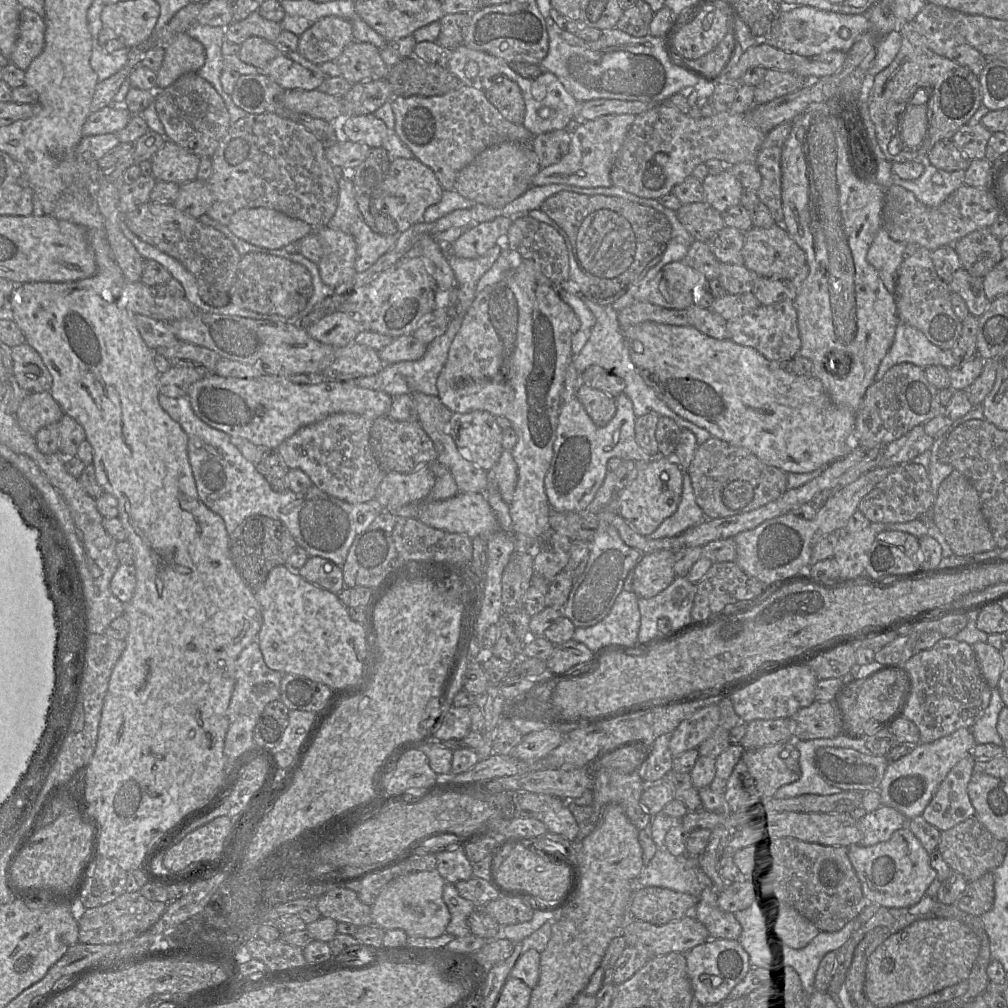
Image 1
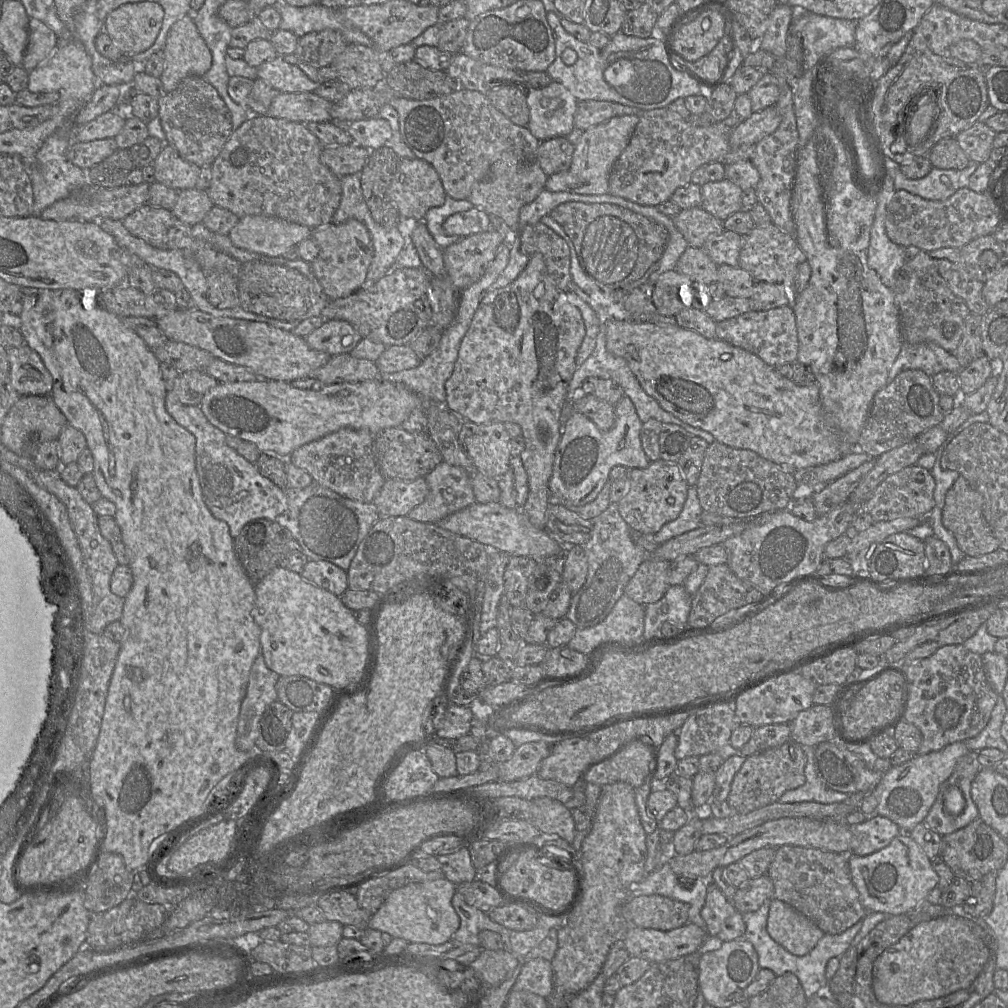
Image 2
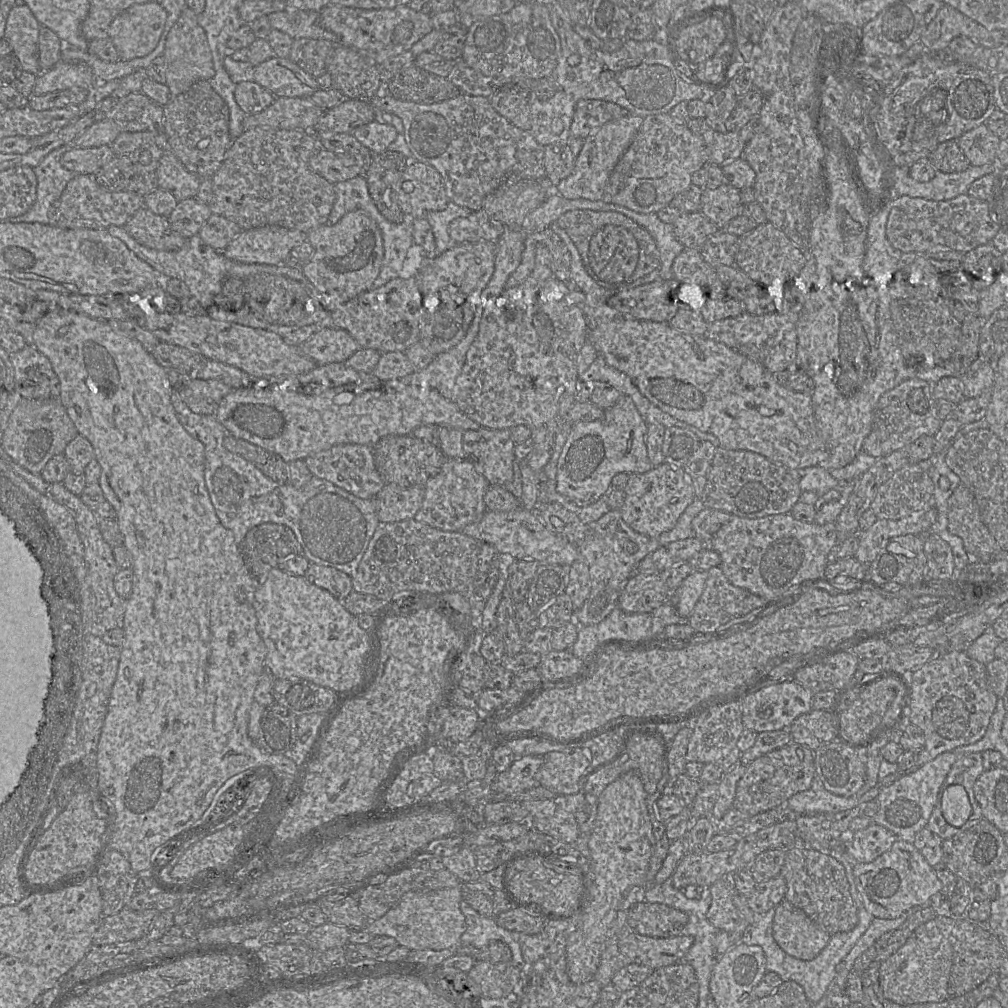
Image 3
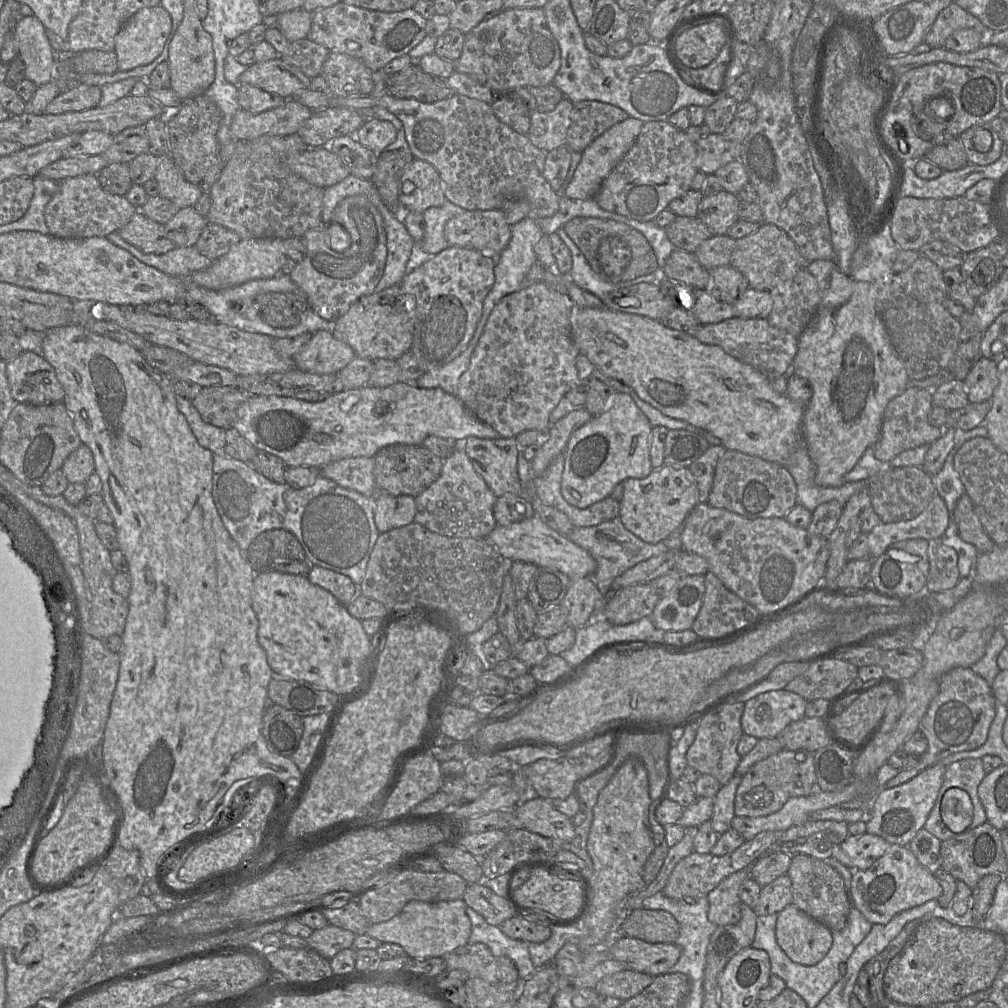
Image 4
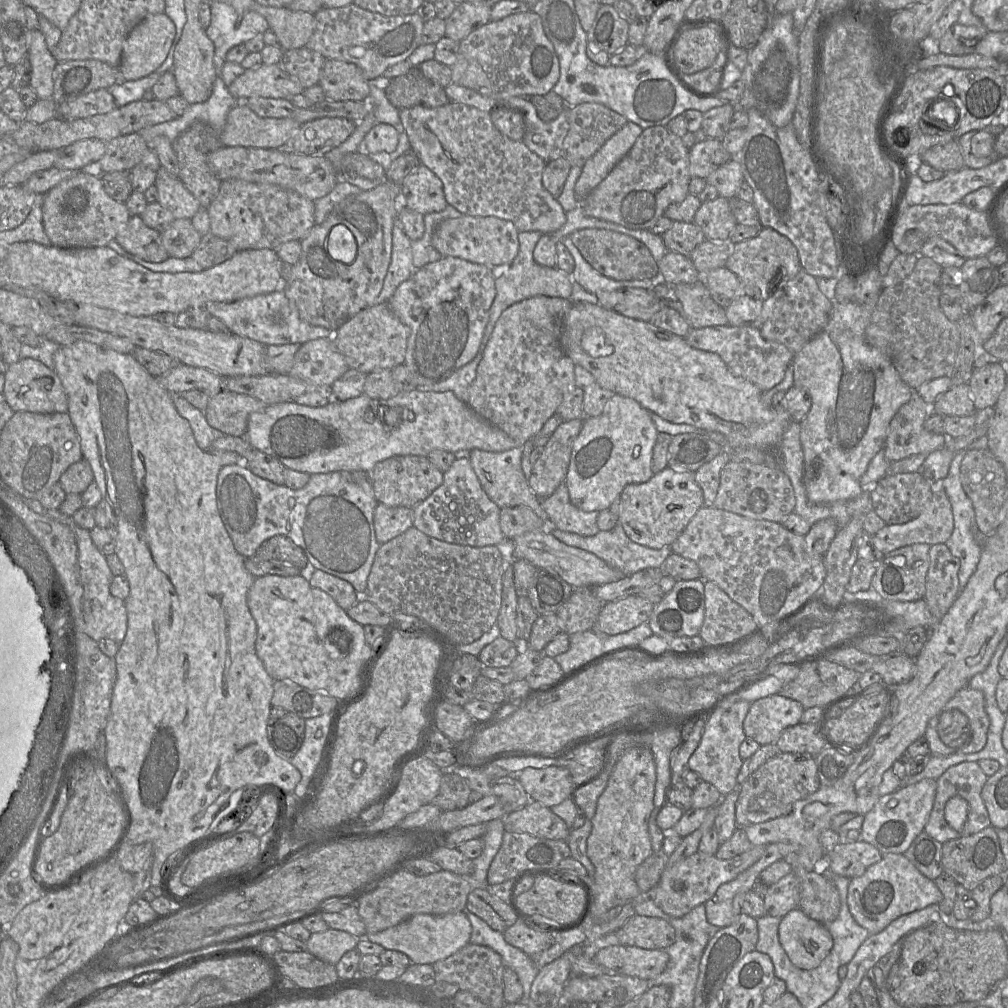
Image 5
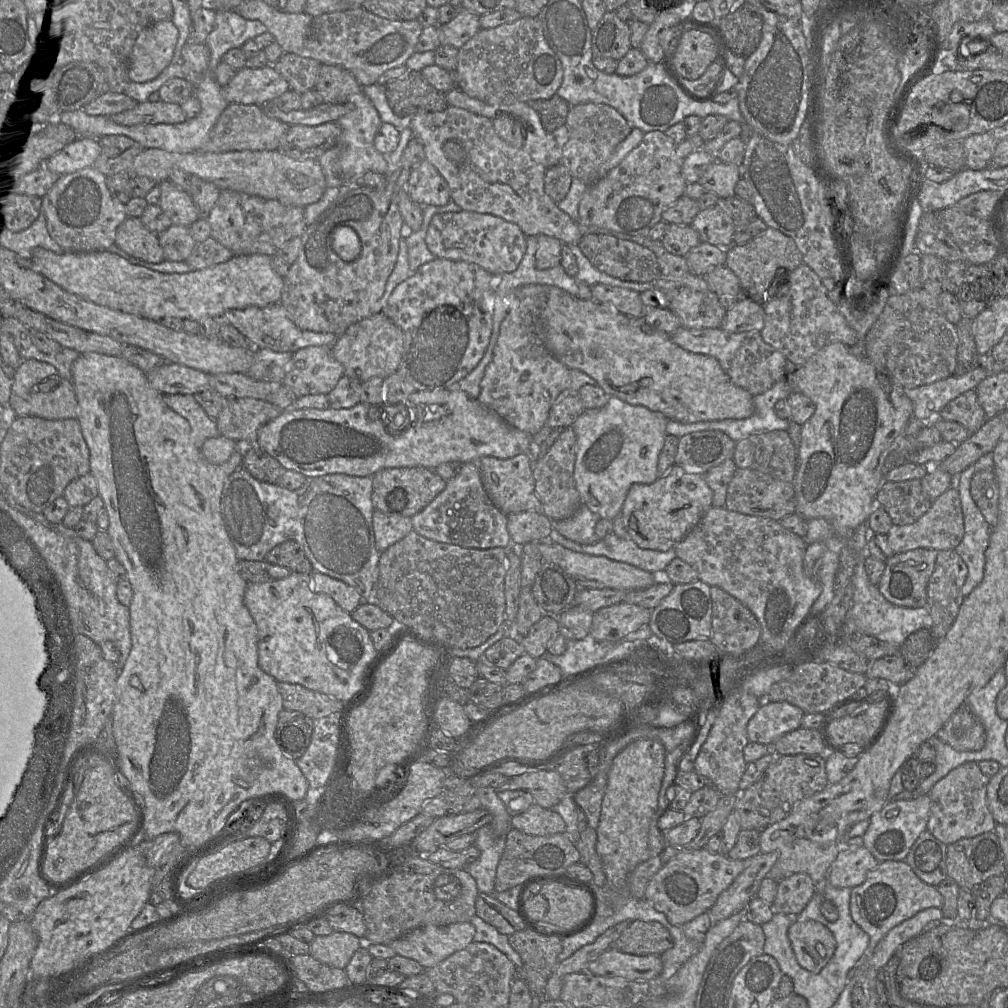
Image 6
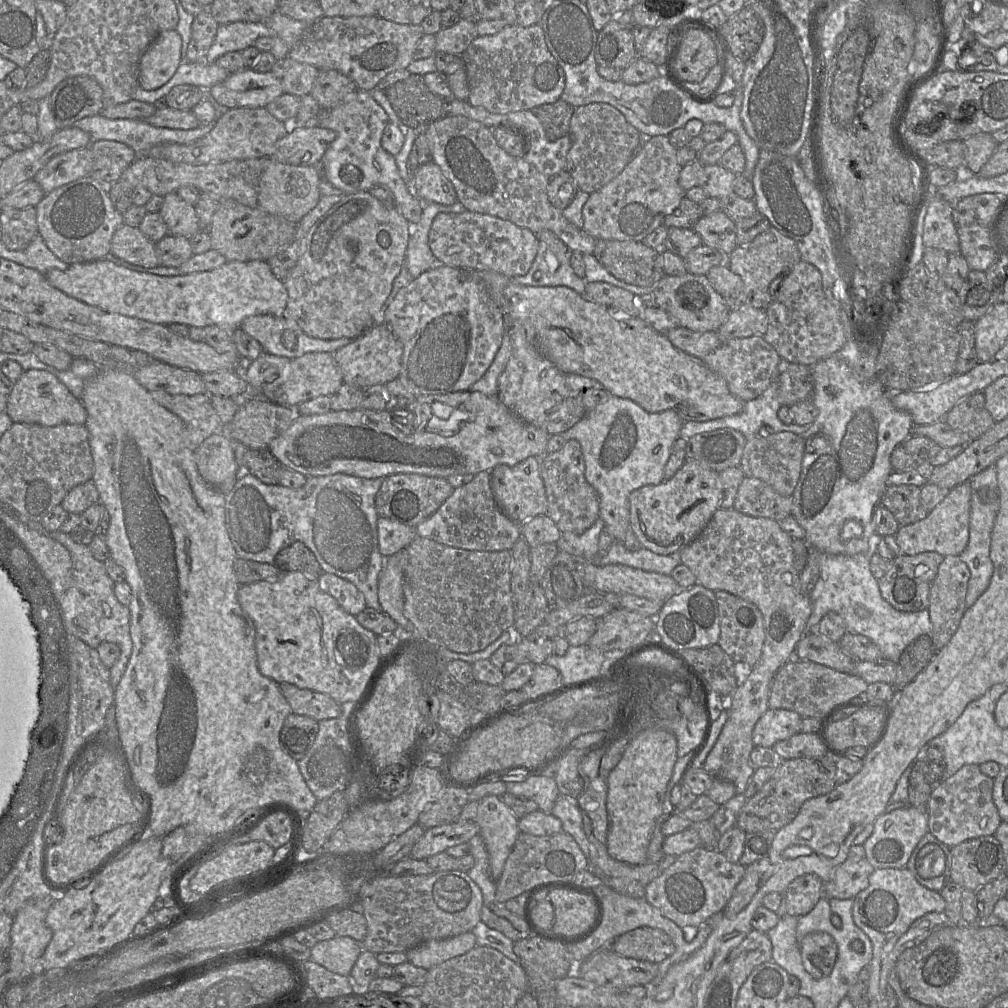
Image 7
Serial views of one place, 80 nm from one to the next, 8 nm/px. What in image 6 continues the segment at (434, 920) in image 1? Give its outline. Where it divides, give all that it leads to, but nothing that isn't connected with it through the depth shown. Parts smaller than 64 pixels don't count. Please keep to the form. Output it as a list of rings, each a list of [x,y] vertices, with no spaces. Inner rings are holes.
[[[470,922],[454,923],[446,926],[425,925],[393,941],[389,946],[397,955],[415,960],[424,968],[433,967],[453,953],[464,949],[473,942],[475,928]]]

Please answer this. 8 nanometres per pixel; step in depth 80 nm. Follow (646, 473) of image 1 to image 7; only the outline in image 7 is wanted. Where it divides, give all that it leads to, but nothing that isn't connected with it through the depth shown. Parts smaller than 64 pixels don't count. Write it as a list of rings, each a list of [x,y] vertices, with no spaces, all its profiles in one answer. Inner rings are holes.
[[[686,460],[670,479],[656,485],[645,485],[629,495],[629,527],[639,543],[656,554],[669,555],[691,543],[703,531],[720,508],[723,489],[719,472],[697,460]]]

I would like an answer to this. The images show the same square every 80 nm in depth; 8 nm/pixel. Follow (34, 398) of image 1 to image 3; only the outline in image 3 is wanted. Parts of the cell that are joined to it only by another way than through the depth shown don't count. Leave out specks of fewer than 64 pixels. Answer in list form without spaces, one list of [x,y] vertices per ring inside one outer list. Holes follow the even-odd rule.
[[[21,398],[10,415],[1,442],[4,451],[13,461],[34,474],[41,474],[47,462],[55,455],[64,454],[66,446],[77,435],[77,429],[59,398]]]

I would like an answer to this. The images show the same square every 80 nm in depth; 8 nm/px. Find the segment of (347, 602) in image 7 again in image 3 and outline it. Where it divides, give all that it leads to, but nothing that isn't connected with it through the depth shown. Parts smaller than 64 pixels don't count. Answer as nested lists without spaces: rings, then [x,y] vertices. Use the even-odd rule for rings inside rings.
[[[310,563],[304,577],[330,592],[339,601],[343,601],[353,591],[352,578],[334,567]]]

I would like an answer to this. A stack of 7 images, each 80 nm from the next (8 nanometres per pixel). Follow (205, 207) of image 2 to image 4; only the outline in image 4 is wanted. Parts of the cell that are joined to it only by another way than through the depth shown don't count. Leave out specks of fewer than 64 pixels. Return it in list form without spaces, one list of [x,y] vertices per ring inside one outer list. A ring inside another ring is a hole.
[[[193,206],[179,209],[164,226],[167,237],[176,247],[189,247],[197,243],[207,222]]]

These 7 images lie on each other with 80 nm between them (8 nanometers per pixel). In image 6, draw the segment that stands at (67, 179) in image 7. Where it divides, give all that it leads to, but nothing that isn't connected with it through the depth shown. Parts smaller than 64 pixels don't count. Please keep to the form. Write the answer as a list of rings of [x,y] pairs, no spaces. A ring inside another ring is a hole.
[[[78,138],[52,155],[45,168],[59,176],[68,175],[84,168],[94,167],[101,153],[98,139]]]

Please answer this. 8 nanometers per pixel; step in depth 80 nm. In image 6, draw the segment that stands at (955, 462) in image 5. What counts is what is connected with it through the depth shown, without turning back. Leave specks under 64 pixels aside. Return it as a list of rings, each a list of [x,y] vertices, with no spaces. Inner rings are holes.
[[[992,453],[982,456],[976,463],[962,471],[959,476],[952,476],[952,487],[957,488],[963,513],[964,536],[960,544],[954,549],[968,567],[967,579],[963,585],[963,595],[967,597],[983,580],[985,573],[985,552],[989,545],[991,527],[986,522],[983,514],[976,505],[970,493],[970,481],[973,475],[981,470],[993,469],[994,462]]]

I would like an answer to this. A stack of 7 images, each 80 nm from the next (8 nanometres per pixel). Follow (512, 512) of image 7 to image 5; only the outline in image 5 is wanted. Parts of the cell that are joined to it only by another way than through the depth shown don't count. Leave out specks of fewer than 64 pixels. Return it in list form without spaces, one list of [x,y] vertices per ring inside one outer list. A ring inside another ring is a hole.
[[[517,446],[502,452],[473,449],[466,454],[470,459],[481,486],[498,507],[502,509],[520,505],[528,506],[548,525],[548,515],[541,506],[540,498],[531,490],[528,478],[522,470],[522,447]]]

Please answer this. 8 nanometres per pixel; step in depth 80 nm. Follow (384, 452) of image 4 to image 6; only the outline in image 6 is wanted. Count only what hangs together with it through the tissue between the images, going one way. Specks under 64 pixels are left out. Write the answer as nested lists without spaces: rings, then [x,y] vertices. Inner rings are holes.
[[[425,467],[386,468],[372,476],[372,503],[376,510],[392,516],[412,518],[422,511],[445,487],[446,482],[434,469]]]

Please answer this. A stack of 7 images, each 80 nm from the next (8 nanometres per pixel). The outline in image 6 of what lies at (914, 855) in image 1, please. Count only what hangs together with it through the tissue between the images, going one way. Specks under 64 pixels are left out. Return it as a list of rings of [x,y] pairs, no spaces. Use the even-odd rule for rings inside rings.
[[[888,860],[870,870],[861,885],[851,888],[850,911],[853,921],[869,935],[869,948],[875,948],[895,926],[922,910],[941,909],[943,903],[937,887],[923,882],[906,861]]]

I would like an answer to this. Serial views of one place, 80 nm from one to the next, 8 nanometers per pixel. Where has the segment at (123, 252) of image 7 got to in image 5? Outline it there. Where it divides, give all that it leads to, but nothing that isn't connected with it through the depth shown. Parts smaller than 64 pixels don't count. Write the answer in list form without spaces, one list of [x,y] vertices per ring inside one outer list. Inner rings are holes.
[[[140,215],[130,216],[115,240],[127,252],[148,262],[159,263],[169,257],[162,243],[161,232],[148,227]]]

